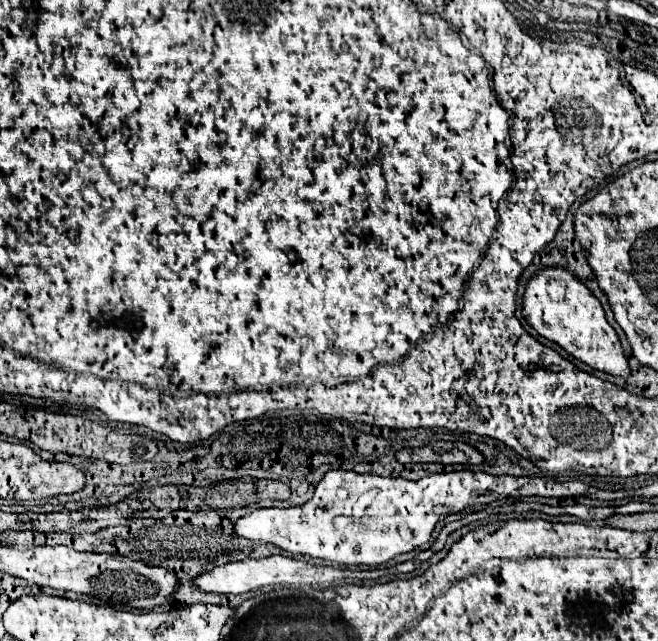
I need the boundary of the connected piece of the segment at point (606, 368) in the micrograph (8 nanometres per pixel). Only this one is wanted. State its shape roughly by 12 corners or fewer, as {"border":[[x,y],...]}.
{"border":[[539,270],[523,316],[583,364],[629,374],[599,300],[569,270]]}

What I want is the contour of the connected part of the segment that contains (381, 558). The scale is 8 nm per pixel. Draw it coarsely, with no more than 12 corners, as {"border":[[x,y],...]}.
{"border":[[329,470],[309,502],[233,534],[335,566],[379,566],[447,514],[439,476]]}

